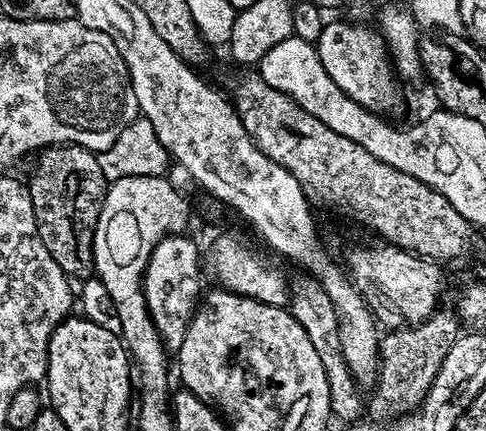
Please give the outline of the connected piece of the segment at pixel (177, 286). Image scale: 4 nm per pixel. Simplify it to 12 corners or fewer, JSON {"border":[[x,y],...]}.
{"border":[[163,238],[142,287],[167,350],[184,343],[203,296],[200,249]]}

